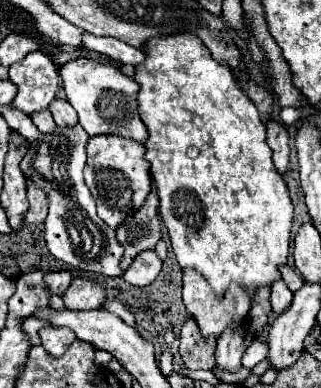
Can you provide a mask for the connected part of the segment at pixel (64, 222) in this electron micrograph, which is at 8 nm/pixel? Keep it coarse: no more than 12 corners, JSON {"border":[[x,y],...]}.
{"border":[[87,131],[39,133],[21,161],[45,191],[53,257],[119,277],[123,247],[83,181]]}

